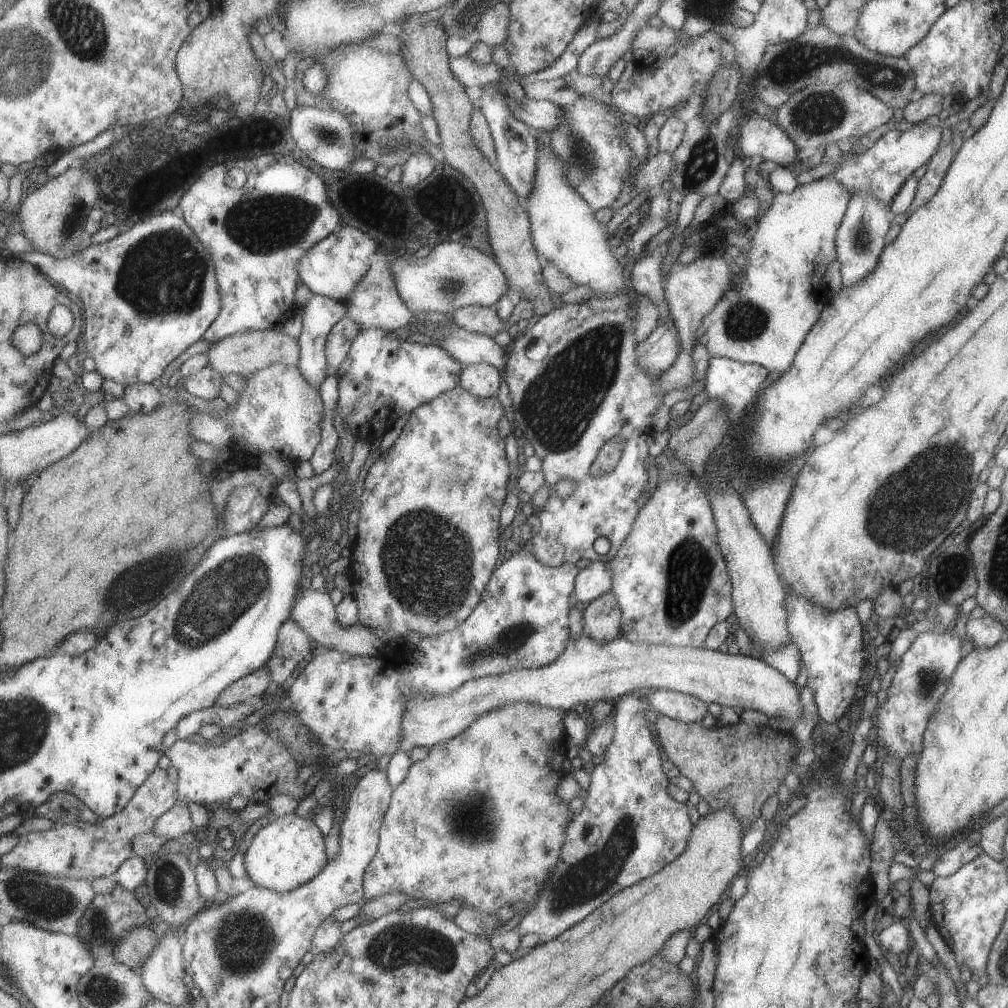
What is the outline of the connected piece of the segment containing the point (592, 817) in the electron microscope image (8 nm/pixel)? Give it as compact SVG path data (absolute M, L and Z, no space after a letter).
M639 691L625 694L615 701L617 711L613 716L613 740L603 752L602 761L594 765L589 774L583 808L580 812L571 812L569 825L565 826L565 840L560 845L557 865L549 870L549 878L545 878L537 900L515 928L519 936L534 933L543 941L556 938L609 900L613 894L643 878L653 876L685 850L692 826L687 815L687 804L676 802L665 792L669 779L661 770L659 750L649 734L649 723L644 718L644 712L649 706L640 694Z

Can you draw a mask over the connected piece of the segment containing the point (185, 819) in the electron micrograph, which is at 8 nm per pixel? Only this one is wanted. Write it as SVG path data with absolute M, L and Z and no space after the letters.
M178 801L172 808L169 808L167 812L157 818L151 833L171 840L181 837L194 828L191 814L187 810L187 803Z

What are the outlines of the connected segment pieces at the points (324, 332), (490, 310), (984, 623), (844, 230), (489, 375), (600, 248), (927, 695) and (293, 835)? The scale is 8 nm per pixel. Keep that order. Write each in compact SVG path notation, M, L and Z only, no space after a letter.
M314 294L307 299L303 306L298 308L301 318L301 334L297 339L299 346L299 354L297 356L296 368L305 376L305 380L309 382L309 386L313 386L315 390L321 385L321 382L326 378L326 371L330 371L324 358L324 345L331 328L337 323L339 318L345 315L345 304L336 302L331 298Z
M467 305L451 313L453 325L493 339L502 332L503 322L497 317L493 307Z
M985 614L981 619L973 619L967 616L967 622L964 625L965 637L971 639L973 648L989 648L995 646L999 640L1005 639L1007 633L1003 624L993 618L991 614Z
M850 194L846 212L835 234L835 255L836 261L839 262L843 288L855 286L857 282L861 282L861 278L867 278L867 274L875 270L892 218L888 206L877 202L871 194Z
M477 363L462 368L458 385L476 398L488 398L497 394L501 376L489 364Z
M536 142L536 145L535 174L524 207L529 218L532 244L537 254L557 267L575 286L589 288L593 292L592 297L613 298L621 292L629 292L631 298L625 308L630 315L635 314L635 302L640 295L633 290L631 280L623 276L623 266L619 266L619 260L613 257L613 251L609 249L609 235L612 238L613 234L605 232L605 226L595 217L591 206L573 186L569 186L563 164L555 156L555 152L545 144Z
M950 629L941 634L921 632L900 657L891 686L887 689L887 699L873 715L877 739L883 752L893 754L897 762L909 754L919 758L923 732L937 710L937 704L943 698L957 664L963 659L962 645L962 640Z
M294 814L273 818L249 842L243 856L243 868L255 886L277 893L289 892L317 876L325 866L323 841L319 828L308 818Z

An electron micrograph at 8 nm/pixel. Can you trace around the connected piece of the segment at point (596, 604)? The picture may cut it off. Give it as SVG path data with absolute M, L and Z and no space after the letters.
M610 591L589 602L582 613L583 631L595 642L611 642L620 637L620 610Z

